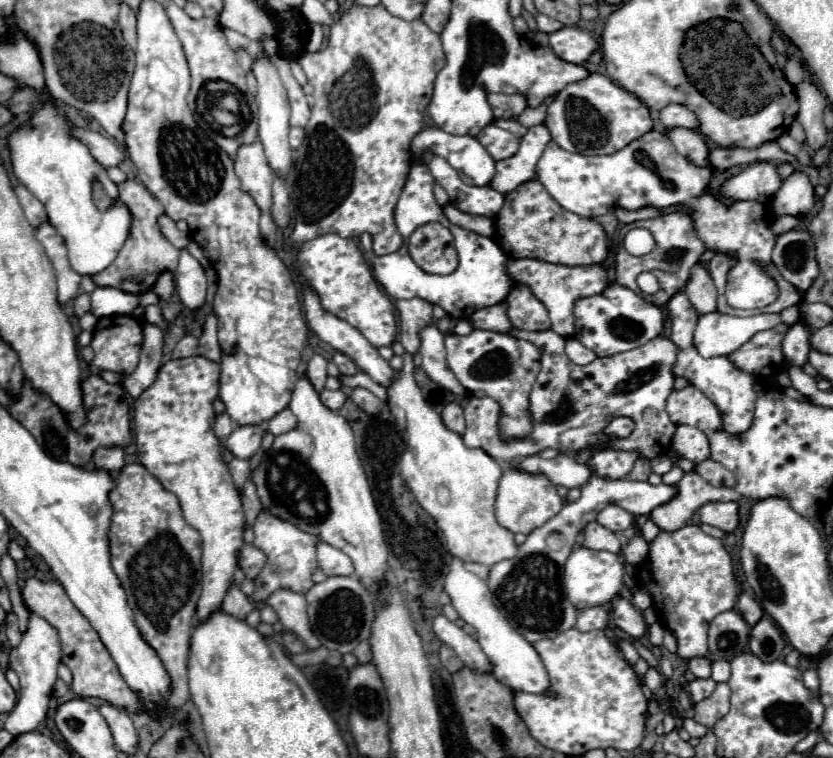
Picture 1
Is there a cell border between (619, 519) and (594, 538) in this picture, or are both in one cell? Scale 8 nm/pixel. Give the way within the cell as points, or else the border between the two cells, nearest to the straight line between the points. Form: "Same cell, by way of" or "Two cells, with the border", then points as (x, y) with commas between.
Two cells, with the border (595, 520), (599, 522), (601, 526), (605, 526), (605, 528), (608, 528), (609, 530), (611, 530), (611, 532), (614, 532), (619, 535)

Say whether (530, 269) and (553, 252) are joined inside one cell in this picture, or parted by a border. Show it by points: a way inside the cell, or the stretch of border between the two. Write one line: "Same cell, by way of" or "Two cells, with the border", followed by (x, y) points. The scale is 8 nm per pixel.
Two cells, with the border (508, 258), (534, 258), (537, 260), (544, 260), (545, 262), (550, 262), (553, 264), (564, 264), (567, 266), (582, 266), (591, 264), (601, 265)

